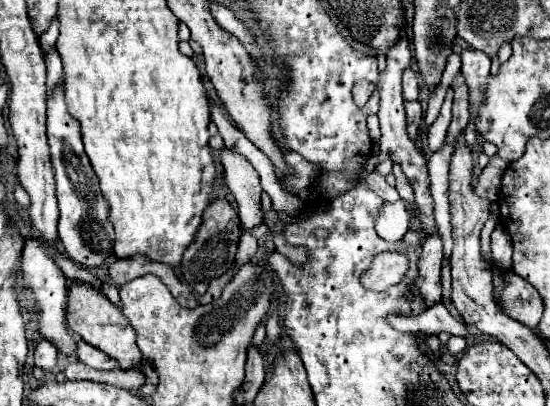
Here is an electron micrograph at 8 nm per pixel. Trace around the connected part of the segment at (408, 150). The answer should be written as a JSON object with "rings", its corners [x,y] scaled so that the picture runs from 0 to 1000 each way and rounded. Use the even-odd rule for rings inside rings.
{"rings":[[[724,96],[709,126],[702,131],[702,175],[691,185],[687,200],[687,224],[691,224],[691,273],[687,273],[687,293],[691,293],[691,318],[695,318],[695,337],[687,347],[691,357],[691,392],[709,392],[713,401],[724,401],[735,421],[735,431],[742,436],[753,480],[756,480],[756,500],[760,500],[760,520],[764,520],[764,549],[767,549],[767,574],[771,584],[785,579],[793,569],[793,544],[789,544],[789,495],[782,480],[782,441],[778,441],[778,416],[775,416],[775,392],[767,367],[742,337],[738,328],[738,278],[735,278],[735,244],[731,244],[731,214],[727,214],[727,195],[731,195],[731,175],[745,160],[749,131],[745,131],[745,111],[738,96]]]}

